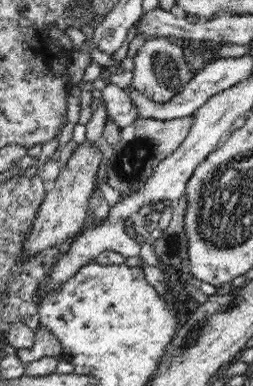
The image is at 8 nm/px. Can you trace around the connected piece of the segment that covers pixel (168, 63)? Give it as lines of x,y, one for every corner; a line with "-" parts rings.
170,38
147,39
138,50
134,60
134,77
131,86
157,104
170,102
171,98
194,78
194,73
190,71
186,57
184,57
183,48
173,43

